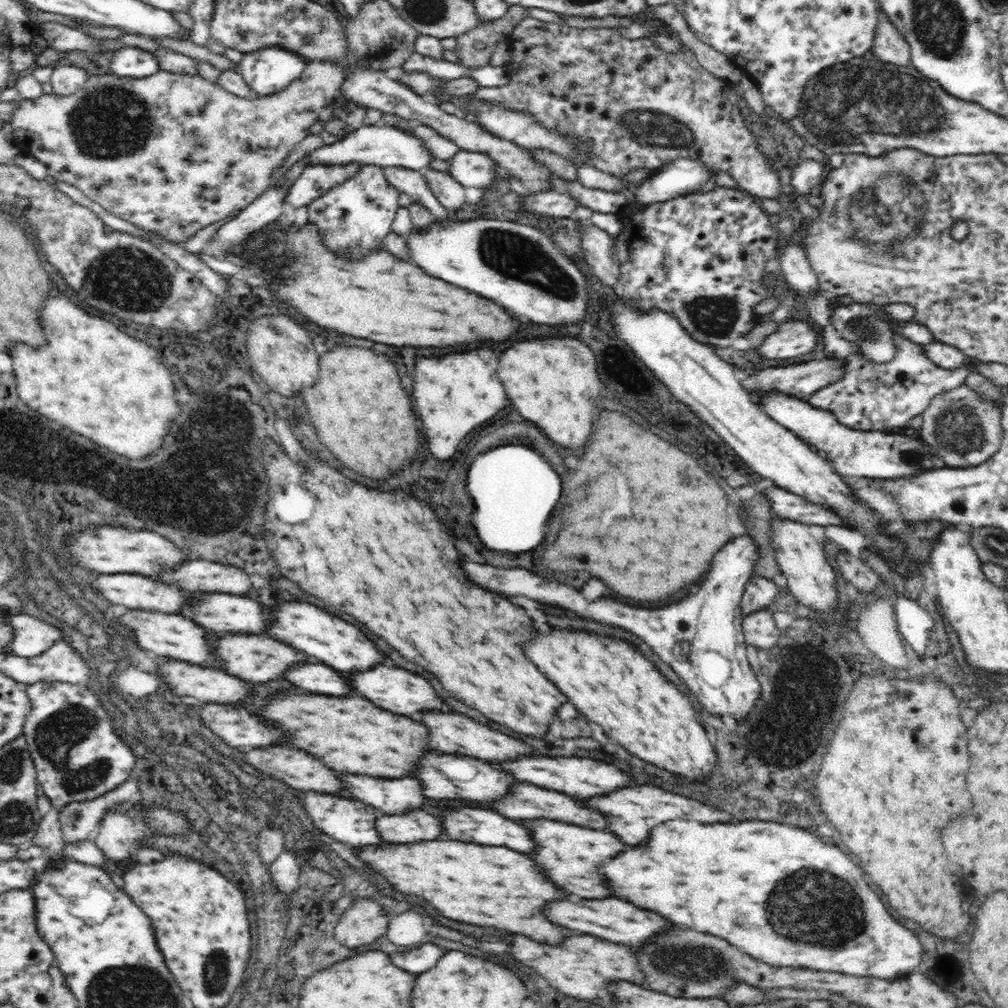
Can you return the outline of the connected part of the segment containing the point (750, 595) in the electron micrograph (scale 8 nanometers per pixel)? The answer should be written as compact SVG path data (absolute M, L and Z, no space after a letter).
M754 574L750 580L747 581L744 594L741 598L742 615L753 614L758 610L768 608L771 602L778 598L778 586L772 581Z

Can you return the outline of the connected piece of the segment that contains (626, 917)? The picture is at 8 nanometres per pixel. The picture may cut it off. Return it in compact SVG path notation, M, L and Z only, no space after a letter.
M604 898L604 900L580 900L578 904L572 900L556 900L548 902L544 906L544 914L548 916L550 922L560 924L570 930L578 932L588 932L594 936L600 936L604 940L616 942L616 944L630 944L630 946L640 946L646 942L646 938L654 936L662 928L668 926L668 922L662 916L656 916L654 912L636 908L620 898Z

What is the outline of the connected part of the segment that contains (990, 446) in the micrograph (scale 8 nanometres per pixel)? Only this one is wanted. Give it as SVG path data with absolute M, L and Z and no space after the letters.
M960 386L938 394L921 417L923 425L919 438L936 451L946 467L973 467L999 451L1003 437L1000 408L994 407L994 401L986 400L971 388Z

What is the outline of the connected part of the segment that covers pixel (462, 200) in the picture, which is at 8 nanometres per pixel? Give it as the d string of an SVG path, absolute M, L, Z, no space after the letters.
M430 169L424 179L428 181L428 185L430 185L430 189L434 192L436 199L449 211L458 211L466 204L465 186L462 186L449 173Z

